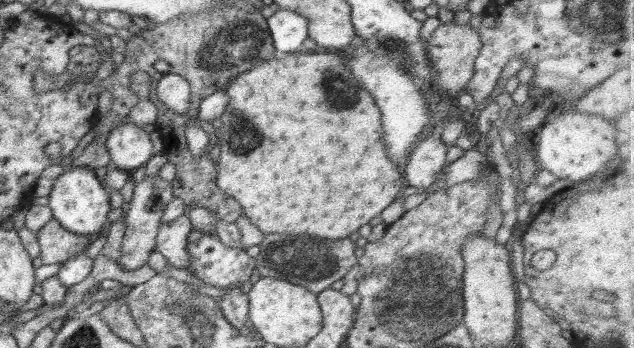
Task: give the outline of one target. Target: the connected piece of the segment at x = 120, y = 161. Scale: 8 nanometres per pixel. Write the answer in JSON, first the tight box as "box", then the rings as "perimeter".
{"box":[105,123,156,172],"perimeter":[[[126,123],[114,127],[105,145],[111,158],[111,166],[133,172],[156,153],[149,134],[140,125]]]}

